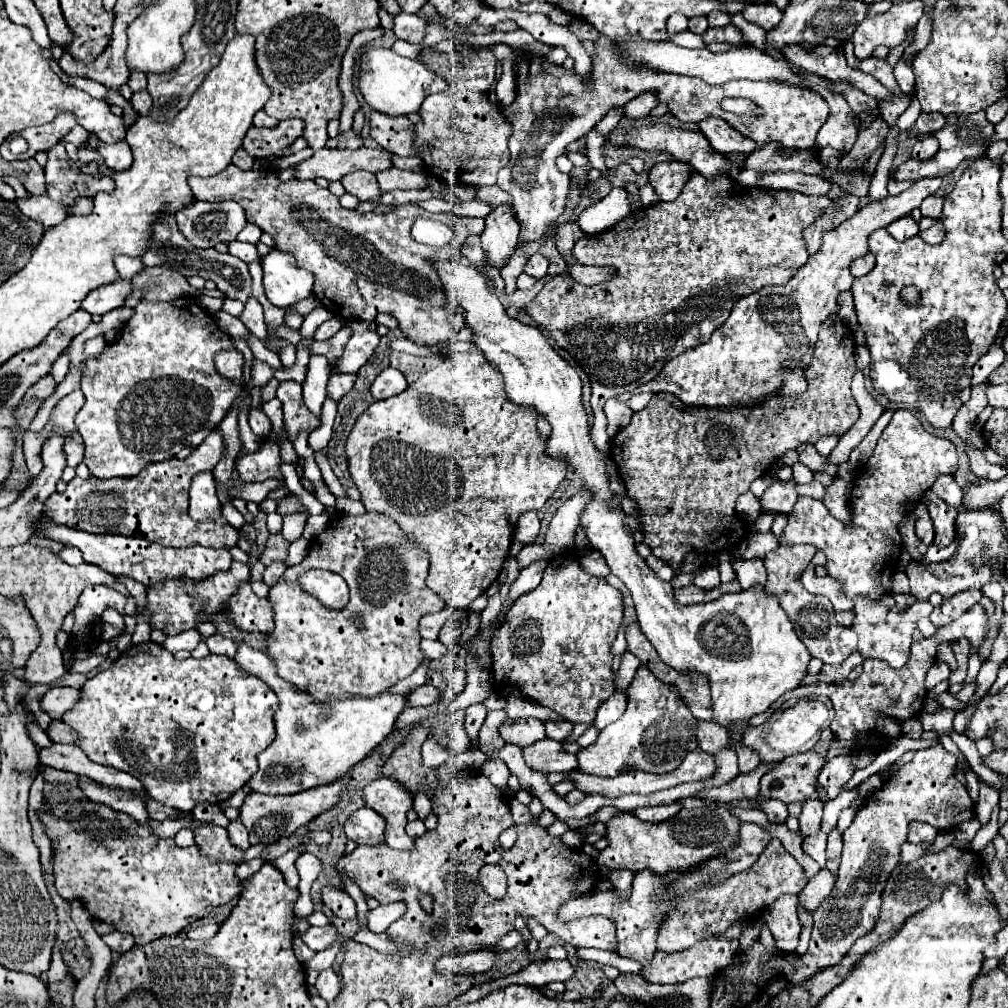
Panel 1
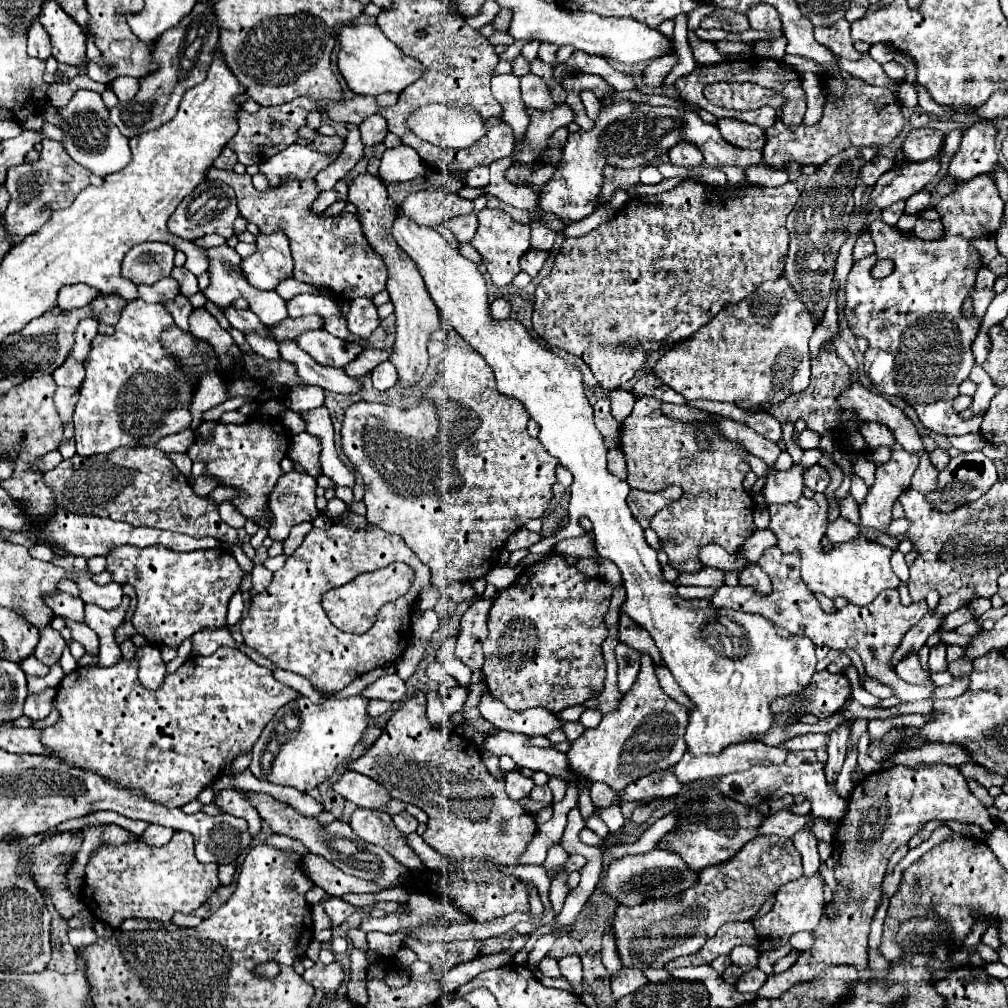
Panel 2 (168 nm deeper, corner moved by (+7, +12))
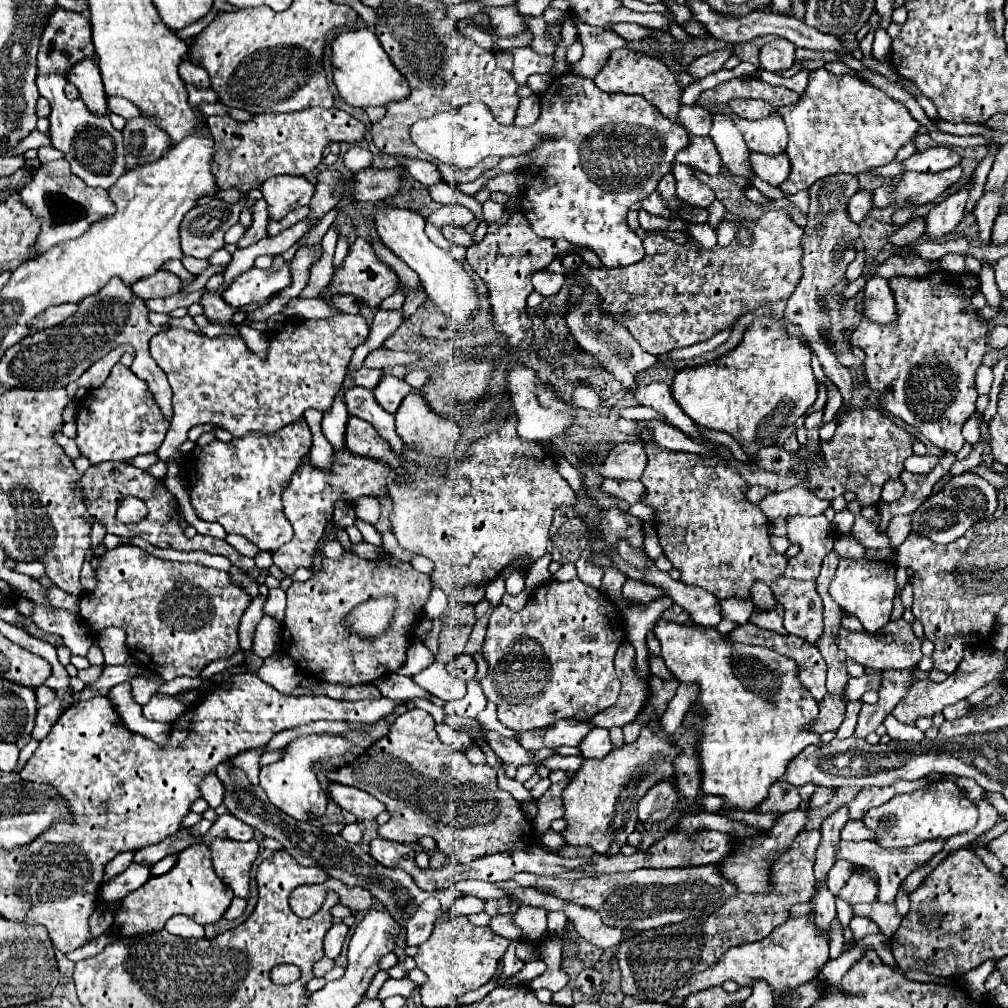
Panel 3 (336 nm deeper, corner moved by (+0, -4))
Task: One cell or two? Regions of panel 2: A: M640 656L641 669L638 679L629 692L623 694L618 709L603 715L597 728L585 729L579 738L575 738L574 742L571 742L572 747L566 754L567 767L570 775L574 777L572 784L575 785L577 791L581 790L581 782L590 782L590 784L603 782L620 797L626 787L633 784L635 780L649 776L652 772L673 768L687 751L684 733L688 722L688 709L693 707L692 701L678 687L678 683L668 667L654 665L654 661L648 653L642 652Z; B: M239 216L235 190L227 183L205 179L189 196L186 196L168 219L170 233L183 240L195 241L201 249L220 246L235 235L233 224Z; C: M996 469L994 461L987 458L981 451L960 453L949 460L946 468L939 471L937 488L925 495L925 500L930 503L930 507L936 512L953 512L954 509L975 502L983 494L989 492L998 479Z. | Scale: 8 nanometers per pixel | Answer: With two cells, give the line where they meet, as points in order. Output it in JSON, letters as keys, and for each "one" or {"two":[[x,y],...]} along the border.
{"A":{"two":[[654,665],[653,669],[659,685],[687,709]]},"B":{"two":[[225,239],[216,233],[207,233],[194,240]]},"C":"one"}

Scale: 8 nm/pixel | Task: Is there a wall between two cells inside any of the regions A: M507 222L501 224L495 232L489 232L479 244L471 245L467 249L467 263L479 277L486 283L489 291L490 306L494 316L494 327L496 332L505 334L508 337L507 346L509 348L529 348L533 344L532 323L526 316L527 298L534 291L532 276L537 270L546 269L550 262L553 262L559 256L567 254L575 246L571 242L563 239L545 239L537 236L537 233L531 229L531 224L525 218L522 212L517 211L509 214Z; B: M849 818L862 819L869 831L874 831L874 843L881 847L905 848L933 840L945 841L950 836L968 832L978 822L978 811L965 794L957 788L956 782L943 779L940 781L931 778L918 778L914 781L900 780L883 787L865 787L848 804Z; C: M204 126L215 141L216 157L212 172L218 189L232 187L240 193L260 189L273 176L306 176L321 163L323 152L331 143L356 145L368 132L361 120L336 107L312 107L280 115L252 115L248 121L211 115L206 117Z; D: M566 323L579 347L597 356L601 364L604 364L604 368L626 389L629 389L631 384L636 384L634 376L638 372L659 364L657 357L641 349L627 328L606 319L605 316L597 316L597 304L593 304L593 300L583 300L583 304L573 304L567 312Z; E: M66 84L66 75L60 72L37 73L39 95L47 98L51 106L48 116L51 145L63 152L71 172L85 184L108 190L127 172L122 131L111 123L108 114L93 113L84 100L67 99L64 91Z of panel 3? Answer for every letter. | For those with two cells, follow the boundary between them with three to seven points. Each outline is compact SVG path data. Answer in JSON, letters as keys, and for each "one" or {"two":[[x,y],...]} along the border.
{"A":"one","B":{"two":[[932,782],[910,792],[897,793],[883,803],[869,809],[862,818]]},"C":"one","D":"one","E":"one"}

